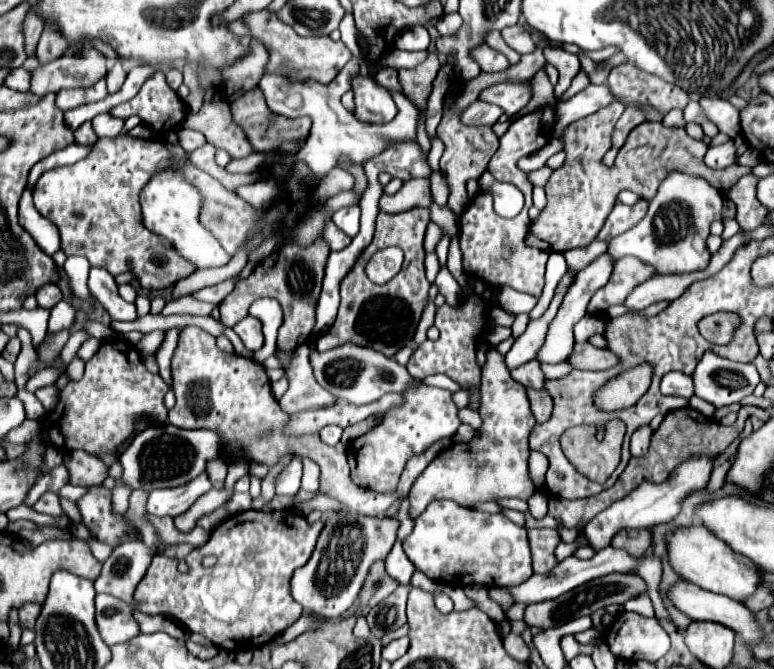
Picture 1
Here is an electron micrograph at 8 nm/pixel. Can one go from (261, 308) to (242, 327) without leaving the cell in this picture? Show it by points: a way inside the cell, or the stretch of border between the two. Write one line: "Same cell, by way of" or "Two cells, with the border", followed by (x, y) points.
Two cells, with the border (249, 314), (262, 322), (263, 334), (265, 337), (264, 346), (259, 351), (253, 352)

